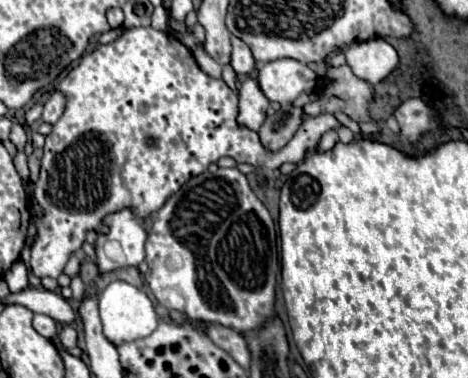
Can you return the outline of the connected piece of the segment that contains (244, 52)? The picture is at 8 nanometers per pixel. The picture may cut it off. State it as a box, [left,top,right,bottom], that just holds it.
[231,37,255,75]

